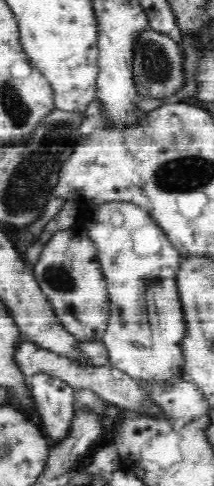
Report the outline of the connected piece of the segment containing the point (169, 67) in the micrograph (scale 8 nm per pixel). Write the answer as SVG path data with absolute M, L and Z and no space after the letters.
M149 27L139 30L132 37L132 68L135 84L139 86L142 97L162 96L173 93L182 80L182 57L180 48L169 33L153 30Z

